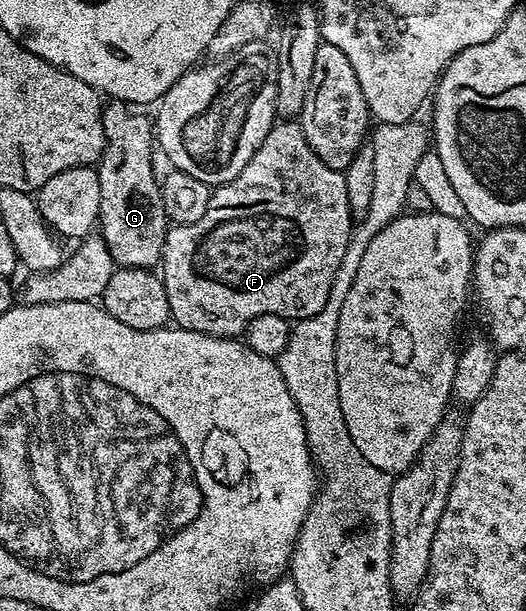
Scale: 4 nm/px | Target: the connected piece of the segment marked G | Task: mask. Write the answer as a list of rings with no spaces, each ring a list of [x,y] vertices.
[[[112,101],[104,107],[104,152],[96,167],[98,185],[102,185],[102,205],[98,220],[98,233],[106,241],[116,267],[155,268],[164,257],[164,238],[170,220],[160,196],[161,180],[152,168],[154,151],[154,123],[151,118],[139,115],[129,104]]]

